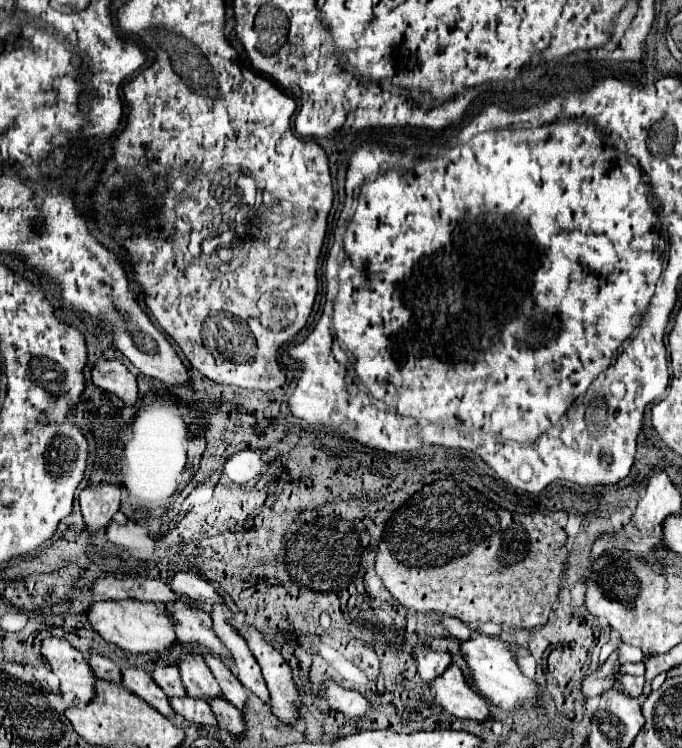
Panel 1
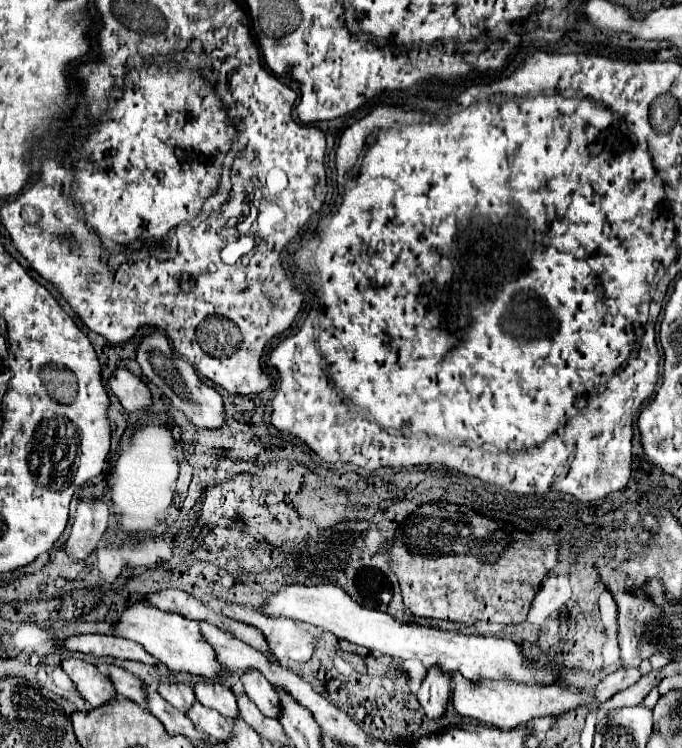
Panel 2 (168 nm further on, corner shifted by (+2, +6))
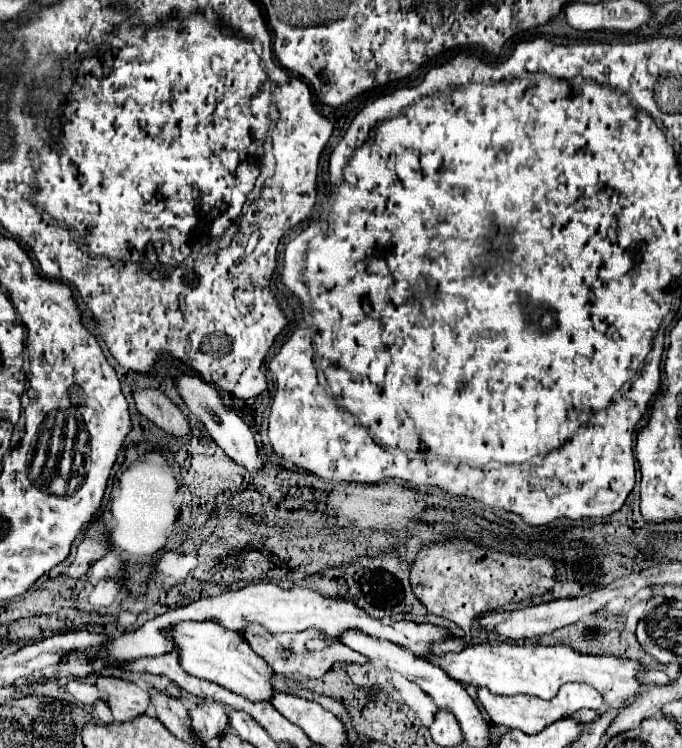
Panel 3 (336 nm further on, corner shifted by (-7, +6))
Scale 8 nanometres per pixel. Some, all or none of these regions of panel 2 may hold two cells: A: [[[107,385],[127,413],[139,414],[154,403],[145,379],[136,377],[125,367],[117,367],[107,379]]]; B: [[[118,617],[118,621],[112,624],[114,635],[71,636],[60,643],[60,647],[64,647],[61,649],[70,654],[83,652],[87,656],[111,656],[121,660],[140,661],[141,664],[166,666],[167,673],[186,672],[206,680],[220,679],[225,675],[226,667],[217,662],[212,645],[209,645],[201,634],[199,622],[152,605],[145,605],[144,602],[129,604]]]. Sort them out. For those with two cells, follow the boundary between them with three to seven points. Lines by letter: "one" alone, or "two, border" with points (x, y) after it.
A: one
B: two, border (114, 633), (116, 636), (138, 642), (159, 664)

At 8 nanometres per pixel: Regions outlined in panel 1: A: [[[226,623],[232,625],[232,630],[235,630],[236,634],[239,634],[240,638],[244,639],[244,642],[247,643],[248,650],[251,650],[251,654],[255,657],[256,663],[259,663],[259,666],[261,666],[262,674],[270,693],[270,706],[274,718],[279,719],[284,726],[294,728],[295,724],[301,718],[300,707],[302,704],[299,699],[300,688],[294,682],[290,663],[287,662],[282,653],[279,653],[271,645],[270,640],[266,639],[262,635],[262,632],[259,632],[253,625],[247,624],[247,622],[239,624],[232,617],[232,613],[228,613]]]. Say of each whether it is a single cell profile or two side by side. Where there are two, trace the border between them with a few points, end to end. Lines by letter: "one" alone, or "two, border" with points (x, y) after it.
A: one

